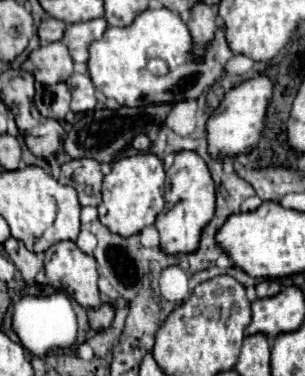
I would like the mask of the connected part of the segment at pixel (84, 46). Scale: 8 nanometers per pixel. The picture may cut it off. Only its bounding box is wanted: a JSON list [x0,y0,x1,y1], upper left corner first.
[62,19,106,63]

